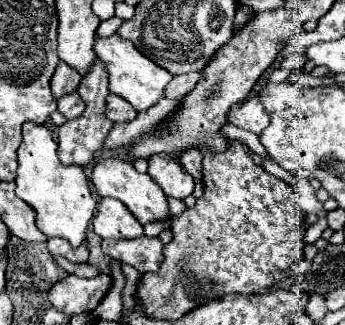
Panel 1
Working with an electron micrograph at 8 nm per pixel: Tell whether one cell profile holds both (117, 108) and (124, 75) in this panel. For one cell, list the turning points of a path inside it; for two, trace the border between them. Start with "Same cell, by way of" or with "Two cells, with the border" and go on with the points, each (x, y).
Two cells, with the border (110, 93), (125, 99), (126, 103), (129, 103), (135, 110), (138, 110), (138, 113)

